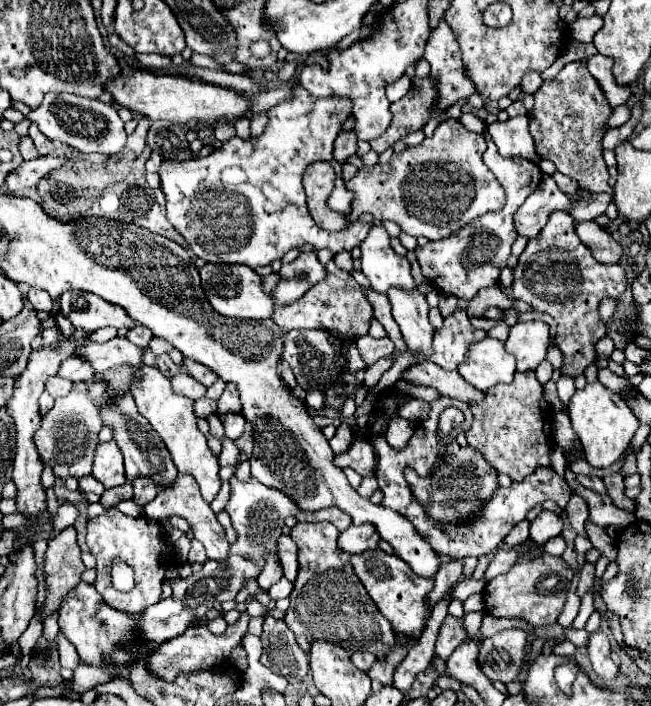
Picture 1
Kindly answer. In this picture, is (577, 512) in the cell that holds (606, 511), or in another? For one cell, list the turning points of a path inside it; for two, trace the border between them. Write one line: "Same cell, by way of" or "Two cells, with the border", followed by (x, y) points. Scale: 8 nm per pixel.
Two cells, with the border (572, 490), (576, 490), (576, 492), (578, 492), (580, 496), (586, 498), (589, 506), (589, 519)

